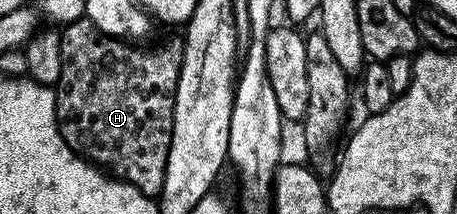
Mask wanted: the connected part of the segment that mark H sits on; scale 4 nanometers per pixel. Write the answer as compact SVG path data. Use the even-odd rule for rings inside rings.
M84 17L64 24L61 31L61 72L55 90L57 128L63 141L67 141L76 155L83 156L113 178L130 183L150 197L160 196L163 189L163 173L167 169L167 153L171 149L175 89L179 81L182 46L182 40L177 38L166 47L144 51L141 45L103 33Z

